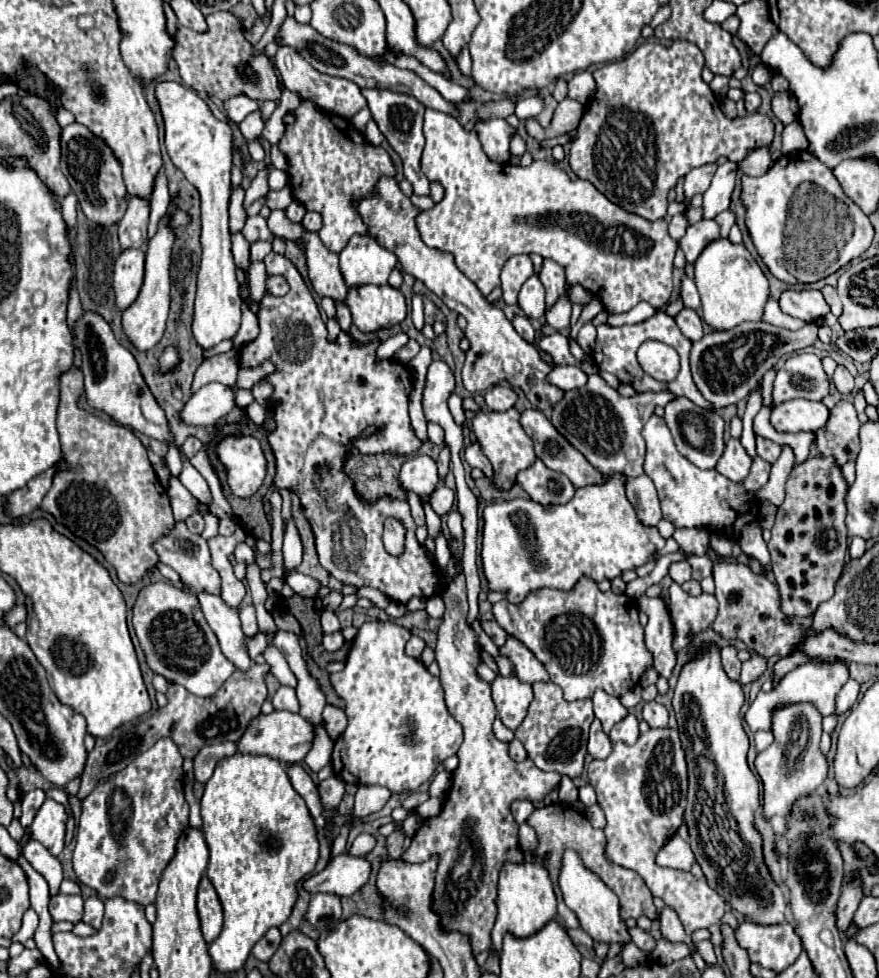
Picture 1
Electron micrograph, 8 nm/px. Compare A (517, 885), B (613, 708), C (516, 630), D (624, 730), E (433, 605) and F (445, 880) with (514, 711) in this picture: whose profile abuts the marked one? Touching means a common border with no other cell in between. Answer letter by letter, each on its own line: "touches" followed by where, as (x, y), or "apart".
A: apart
B: apart
C: apart
D: apart
E: apart
F: touches (493, 700)

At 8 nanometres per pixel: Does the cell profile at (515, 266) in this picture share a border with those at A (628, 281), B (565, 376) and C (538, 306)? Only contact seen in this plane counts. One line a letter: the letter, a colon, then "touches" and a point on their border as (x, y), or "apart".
A: touches (506, 260)
B: apart
C: touches (521, 286)

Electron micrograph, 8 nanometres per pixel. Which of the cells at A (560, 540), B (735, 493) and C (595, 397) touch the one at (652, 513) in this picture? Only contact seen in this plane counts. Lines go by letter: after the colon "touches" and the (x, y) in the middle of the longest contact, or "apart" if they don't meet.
A: touches (634, 507)
B: touches (656, 492)
C: touches (635, 476)

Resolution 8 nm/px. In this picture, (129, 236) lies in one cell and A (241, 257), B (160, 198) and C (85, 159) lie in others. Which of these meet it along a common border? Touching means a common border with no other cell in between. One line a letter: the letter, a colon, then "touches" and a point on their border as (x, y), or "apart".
A: apart
B: touches (149, 218)
C: touches (125, 212)

